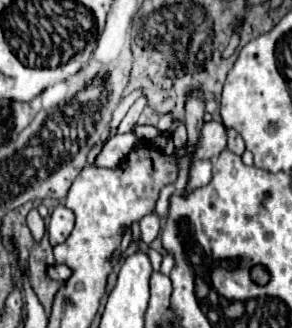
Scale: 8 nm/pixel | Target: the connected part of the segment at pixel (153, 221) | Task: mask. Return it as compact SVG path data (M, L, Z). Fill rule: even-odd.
M154 212L144 216L140 220L140 232L142 232L142 242L150 244L158 236L158 232L160 232L160 218Z

